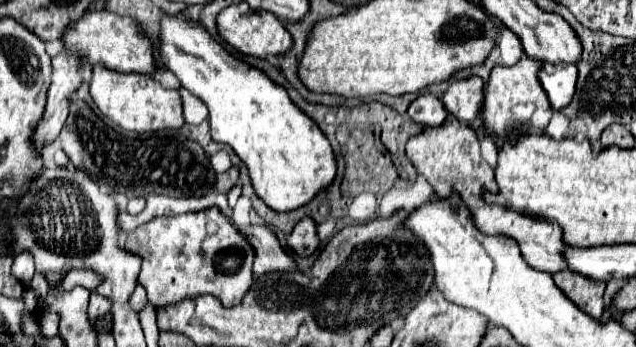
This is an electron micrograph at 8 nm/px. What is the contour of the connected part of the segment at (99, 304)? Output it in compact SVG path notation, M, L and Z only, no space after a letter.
M93 293L93 295L91 295L91 301L89 301L89 317L91 317L91 323L95 323L93 317L107 313L107 311L111 309L111 305L113 305L113 303L111 303L107 297L103 297L103 295L99 295L99 293Z

